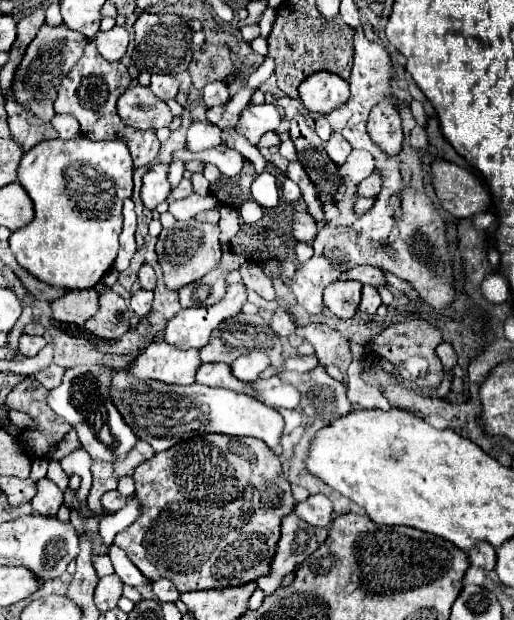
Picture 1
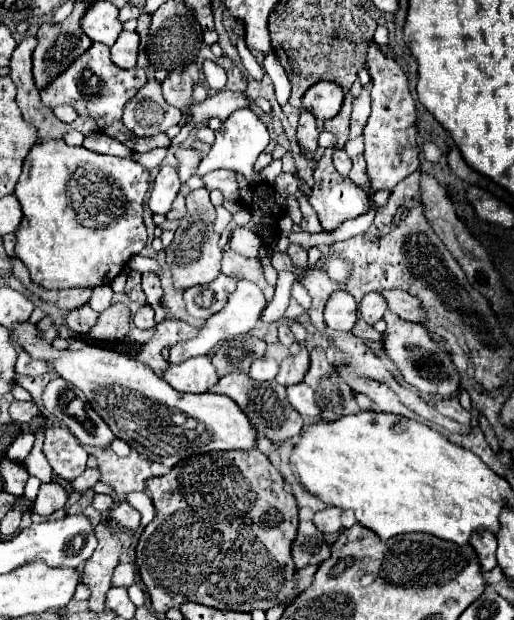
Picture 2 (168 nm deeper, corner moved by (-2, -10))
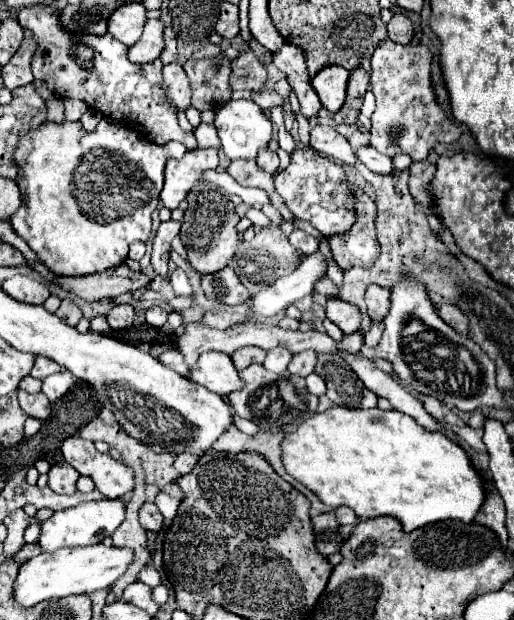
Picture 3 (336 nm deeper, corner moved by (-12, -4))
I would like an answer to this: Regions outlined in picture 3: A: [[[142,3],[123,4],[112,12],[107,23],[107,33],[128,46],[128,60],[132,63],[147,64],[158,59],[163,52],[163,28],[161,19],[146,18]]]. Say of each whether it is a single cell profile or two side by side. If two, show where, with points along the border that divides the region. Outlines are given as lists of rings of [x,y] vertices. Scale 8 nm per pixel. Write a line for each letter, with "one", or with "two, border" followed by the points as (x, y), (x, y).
A: two, border (147, 20), (140, 32), (139, 38), (129, 47)

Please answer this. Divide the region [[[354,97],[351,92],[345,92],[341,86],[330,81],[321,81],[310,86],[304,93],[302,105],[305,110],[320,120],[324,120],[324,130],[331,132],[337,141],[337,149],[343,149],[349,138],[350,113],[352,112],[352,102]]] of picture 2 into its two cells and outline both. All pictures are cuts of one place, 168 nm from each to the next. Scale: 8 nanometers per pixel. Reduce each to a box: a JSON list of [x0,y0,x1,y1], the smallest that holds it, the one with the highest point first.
[[302,81,345,120],[324,92,354,149]]

